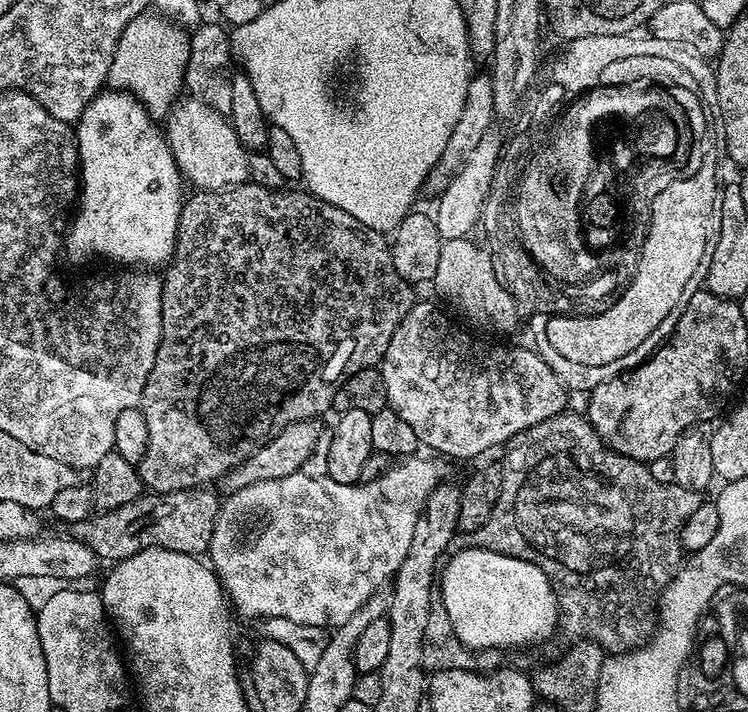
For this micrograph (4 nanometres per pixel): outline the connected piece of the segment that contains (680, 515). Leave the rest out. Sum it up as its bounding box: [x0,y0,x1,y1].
[466,410,702,653]

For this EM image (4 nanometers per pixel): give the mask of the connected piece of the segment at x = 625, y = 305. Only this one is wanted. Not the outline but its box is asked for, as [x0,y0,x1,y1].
[532,159,721,393]

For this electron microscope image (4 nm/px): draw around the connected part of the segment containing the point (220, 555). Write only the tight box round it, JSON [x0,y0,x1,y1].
[207,458,442,630]

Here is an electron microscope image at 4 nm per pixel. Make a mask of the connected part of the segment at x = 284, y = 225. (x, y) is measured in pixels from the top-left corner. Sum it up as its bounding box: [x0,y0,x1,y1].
[138,182,413,494]

